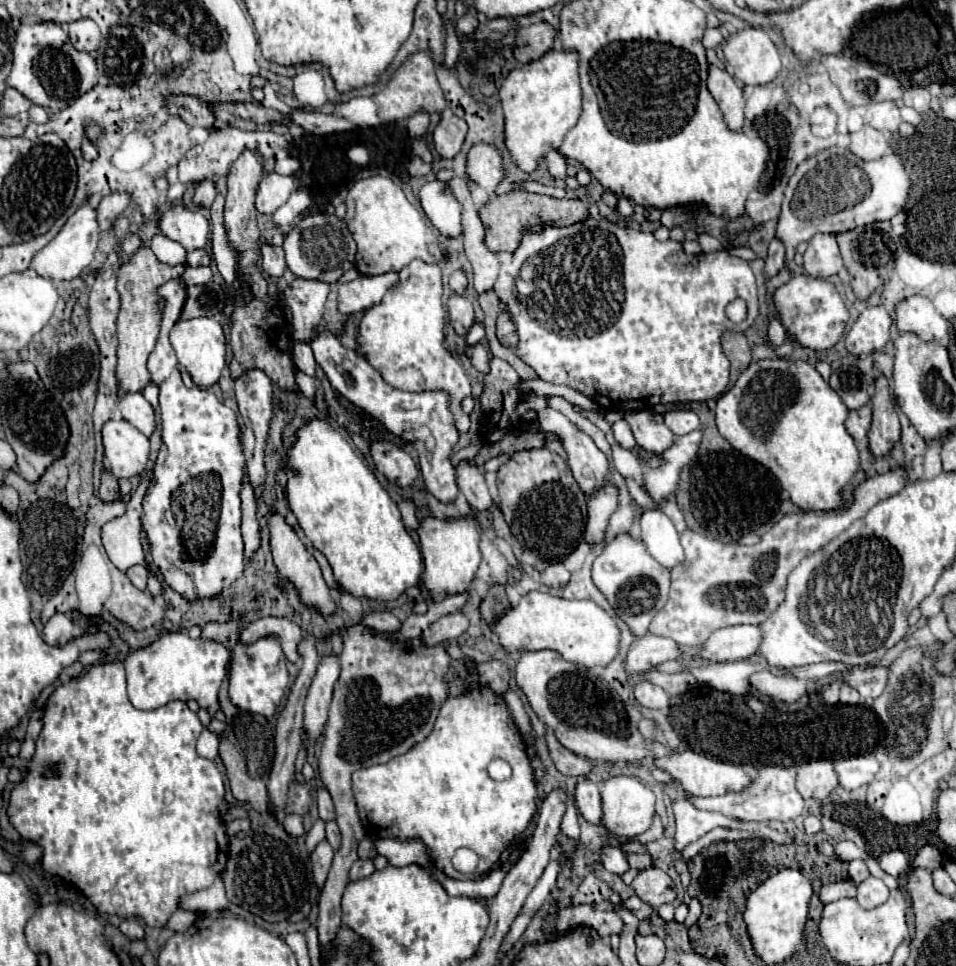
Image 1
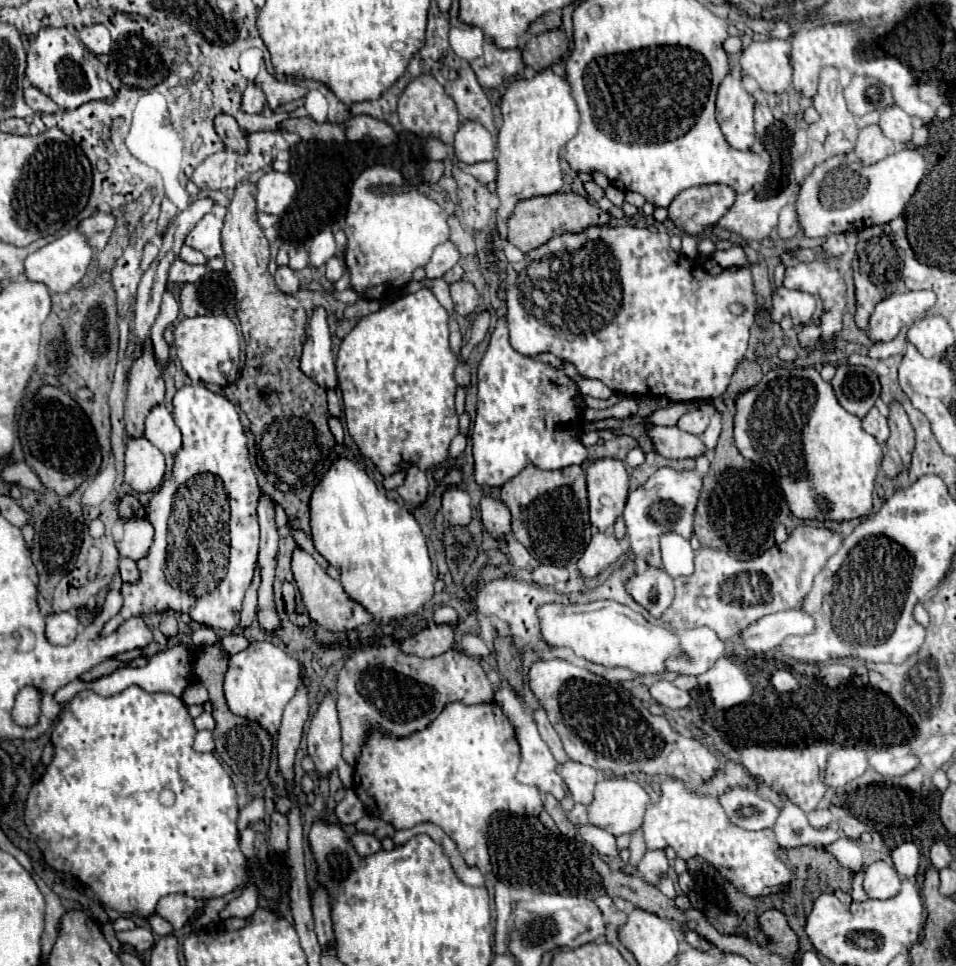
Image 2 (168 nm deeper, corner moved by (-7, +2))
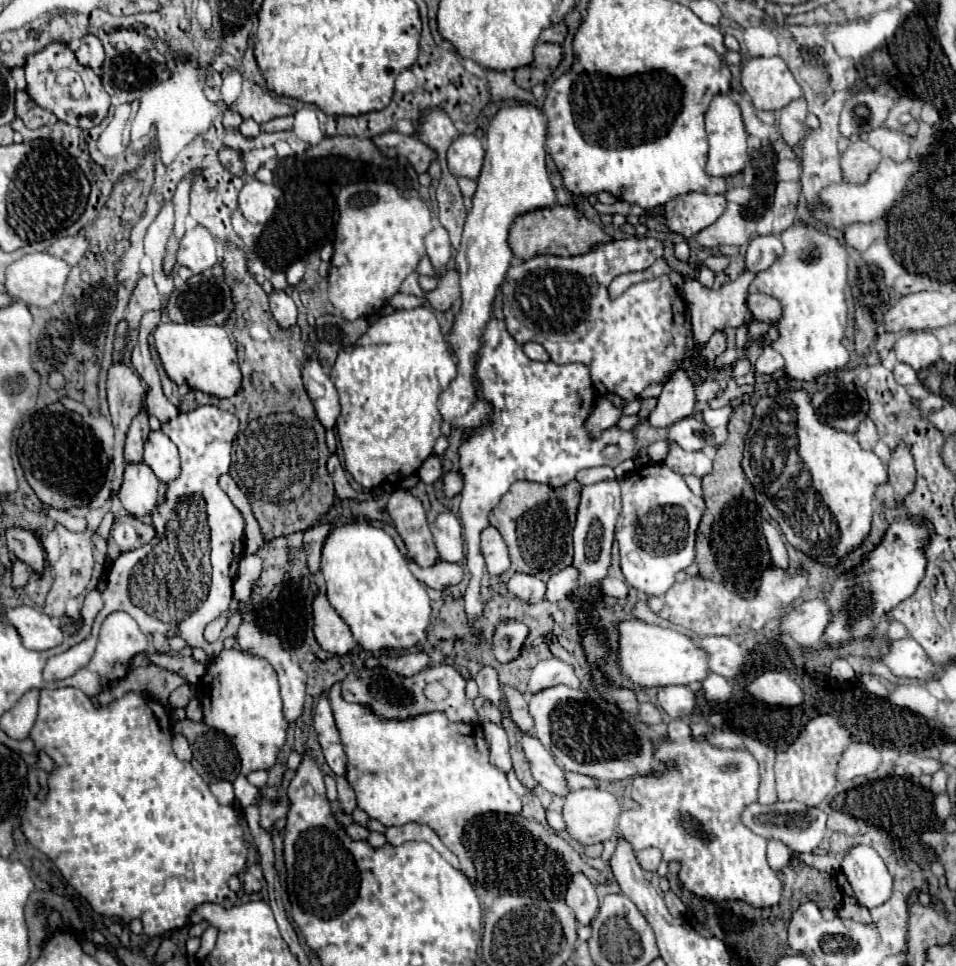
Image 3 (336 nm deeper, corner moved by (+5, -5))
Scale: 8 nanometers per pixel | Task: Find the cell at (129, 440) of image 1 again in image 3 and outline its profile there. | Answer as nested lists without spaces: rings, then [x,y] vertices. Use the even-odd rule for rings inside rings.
[[[126,463],[118,499],[130,515],[142,517],[156,507],[158,485],[160,481],[146,463]]]

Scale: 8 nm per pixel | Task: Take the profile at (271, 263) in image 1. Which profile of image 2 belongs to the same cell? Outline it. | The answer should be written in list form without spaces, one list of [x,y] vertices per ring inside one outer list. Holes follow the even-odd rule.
[[[278,266],[276,274],[274,274],[274,282],[276,282],[276,288],[278,288],[280,292],[290,294],[290,296],[296,294],[296,292],[300,292],[300,288],[302,288],[296,272],[290,270],[288,266]]]

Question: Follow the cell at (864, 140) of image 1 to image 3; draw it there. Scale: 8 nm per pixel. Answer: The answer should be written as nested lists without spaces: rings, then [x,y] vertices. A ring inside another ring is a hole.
[[[854,139],[842,153],[842,175],[850,183],[864,183],[880,159],[880,151],[870,147],[864,139]]]

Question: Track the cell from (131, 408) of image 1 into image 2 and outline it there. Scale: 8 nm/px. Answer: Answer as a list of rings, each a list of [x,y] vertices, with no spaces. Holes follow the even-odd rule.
[[[164,404],[156,406],[146,418],[146,438],[164,454],[174,456],[180,450],[182,436],[174,424],[172,414],[166,410]]]

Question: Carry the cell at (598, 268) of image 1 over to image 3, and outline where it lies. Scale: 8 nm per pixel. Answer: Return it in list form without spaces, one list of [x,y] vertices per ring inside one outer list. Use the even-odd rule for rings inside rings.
[[[630,237],[610,243],[600,243],[592,247],[584,255],[572,257],[556,257],[556,255],[538,255],[530,261],[518,263],[508,269],[506,279],[502,283],[502,303],[504,303],[504,321],[510,335],[516,339],[518,345],[526,345],[530,341],[540,343],[546,347],[550,359],[558,365],[568,363],[582,363],[590,369],[592,383],[602,383],[608,393],[616,393],[628,401],[634,395],[642,393],[652,383],[666,383],[674,377],[676,371],[686,371],[686,359],[692,363],[692,371],[698,375],[694,383],[696,401],[710,401],[718,395],[720,383],[716,379],[716,357],[726,351],[726,333],[714,331],[712,337],[700,345],[688,345],[688,331],[686,331],[686,303],[680,297],[678,289],[670,283],[668,275],[660,275],[642,283],[628,287],[620,297],[612,299],[608,295],[608,285],[614,277],[622,273],[634,273],[648,269],[658,257],[662,257],[662,243],[652,237]],[[696,357],[702,357],[702,363]]]

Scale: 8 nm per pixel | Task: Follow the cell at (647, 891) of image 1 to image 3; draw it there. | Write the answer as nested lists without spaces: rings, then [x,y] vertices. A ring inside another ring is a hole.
[[[648,847],[648,849],[638,851],[638,853],[636,853],[636,857],[638,857],[640,867],[642,867],[644,871],[652,871],[652,873],[658,869],[658,863],[662,861],[660,851],[656,851],[654,847]]]

